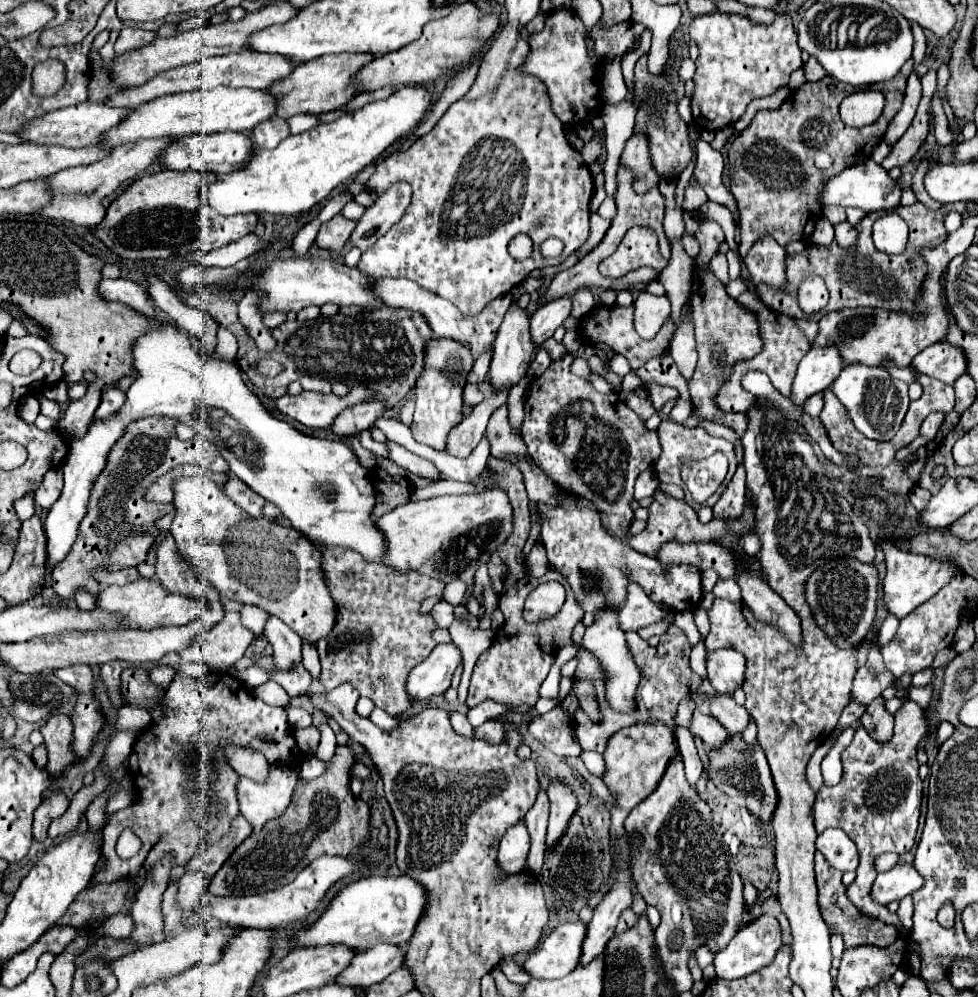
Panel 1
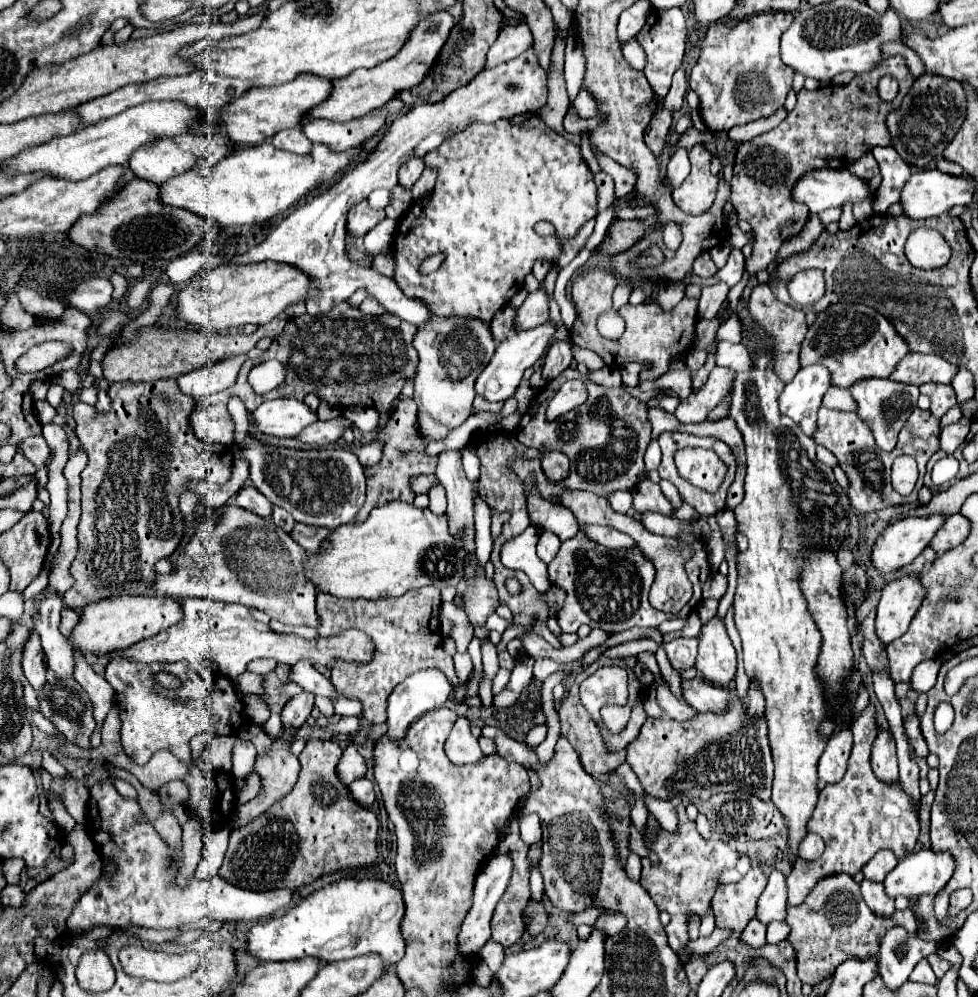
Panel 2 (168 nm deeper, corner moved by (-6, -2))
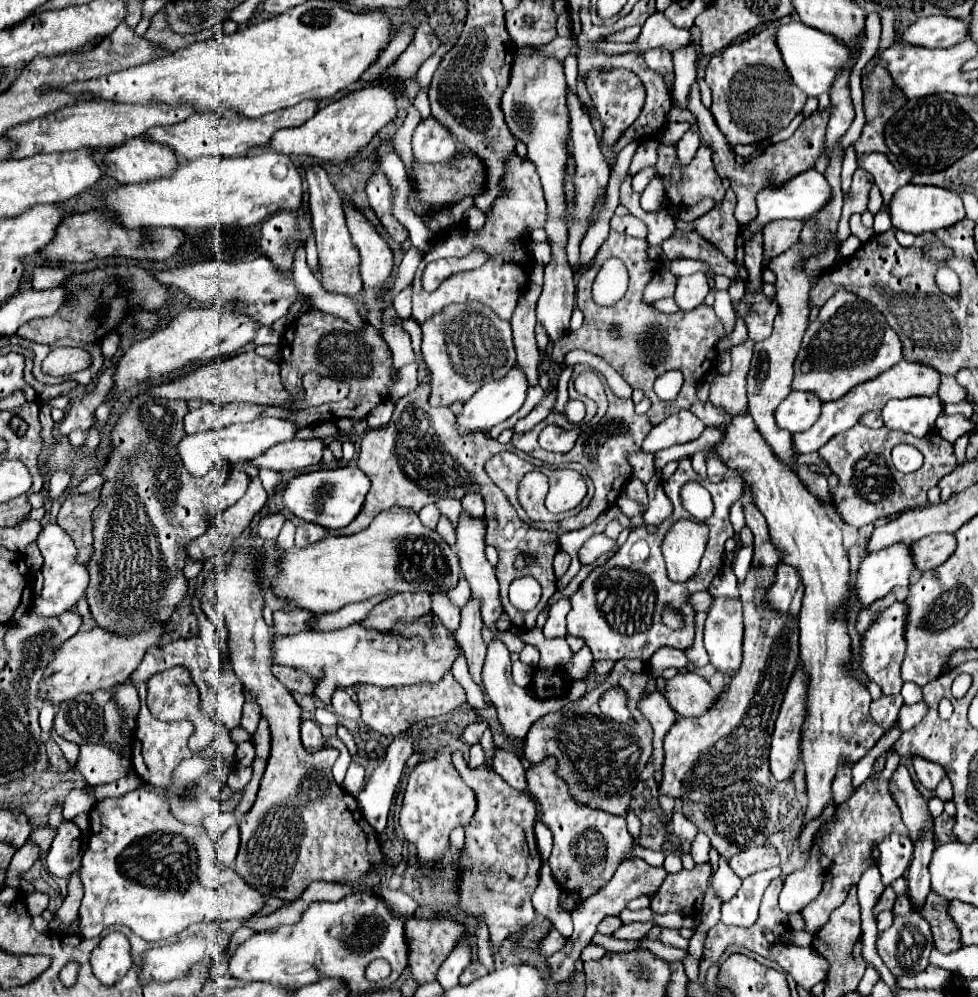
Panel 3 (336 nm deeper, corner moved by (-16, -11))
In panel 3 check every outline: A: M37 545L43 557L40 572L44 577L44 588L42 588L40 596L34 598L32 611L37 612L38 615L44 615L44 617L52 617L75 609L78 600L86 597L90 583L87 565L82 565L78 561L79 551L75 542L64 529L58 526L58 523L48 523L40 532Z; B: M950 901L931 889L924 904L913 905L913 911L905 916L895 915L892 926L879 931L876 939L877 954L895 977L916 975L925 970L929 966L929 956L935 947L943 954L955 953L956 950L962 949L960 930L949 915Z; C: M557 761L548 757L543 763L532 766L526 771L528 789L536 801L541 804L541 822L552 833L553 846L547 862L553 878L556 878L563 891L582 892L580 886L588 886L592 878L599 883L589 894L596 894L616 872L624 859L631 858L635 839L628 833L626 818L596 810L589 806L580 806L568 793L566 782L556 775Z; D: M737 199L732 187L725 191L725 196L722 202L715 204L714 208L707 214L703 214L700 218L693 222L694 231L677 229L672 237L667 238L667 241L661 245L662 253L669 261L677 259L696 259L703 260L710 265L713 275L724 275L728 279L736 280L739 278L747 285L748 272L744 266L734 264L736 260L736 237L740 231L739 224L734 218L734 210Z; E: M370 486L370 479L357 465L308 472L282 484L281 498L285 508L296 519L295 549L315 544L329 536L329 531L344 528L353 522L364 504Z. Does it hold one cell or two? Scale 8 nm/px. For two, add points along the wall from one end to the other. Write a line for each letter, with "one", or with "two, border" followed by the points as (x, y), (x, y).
A: one
B: two, border (913, 911), (919, 913), (929, 925), (935, 946)
C: one
D: two, border (694, 231), (697, 231), (709, 240), (733, 262)
E: two, border (296, 519), (299, 518), (318, 523), (328, 531)

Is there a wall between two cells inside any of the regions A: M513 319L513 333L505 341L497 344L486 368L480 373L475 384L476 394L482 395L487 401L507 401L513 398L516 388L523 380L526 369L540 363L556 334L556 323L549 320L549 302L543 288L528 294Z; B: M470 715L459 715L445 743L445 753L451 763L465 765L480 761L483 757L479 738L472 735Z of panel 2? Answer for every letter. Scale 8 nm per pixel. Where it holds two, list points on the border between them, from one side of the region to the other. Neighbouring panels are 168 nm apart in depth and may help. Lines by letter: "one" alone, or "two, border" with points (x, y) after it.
A: two, border (548, 320), (546, 319), (527, 330), (513, 332)
B: one

